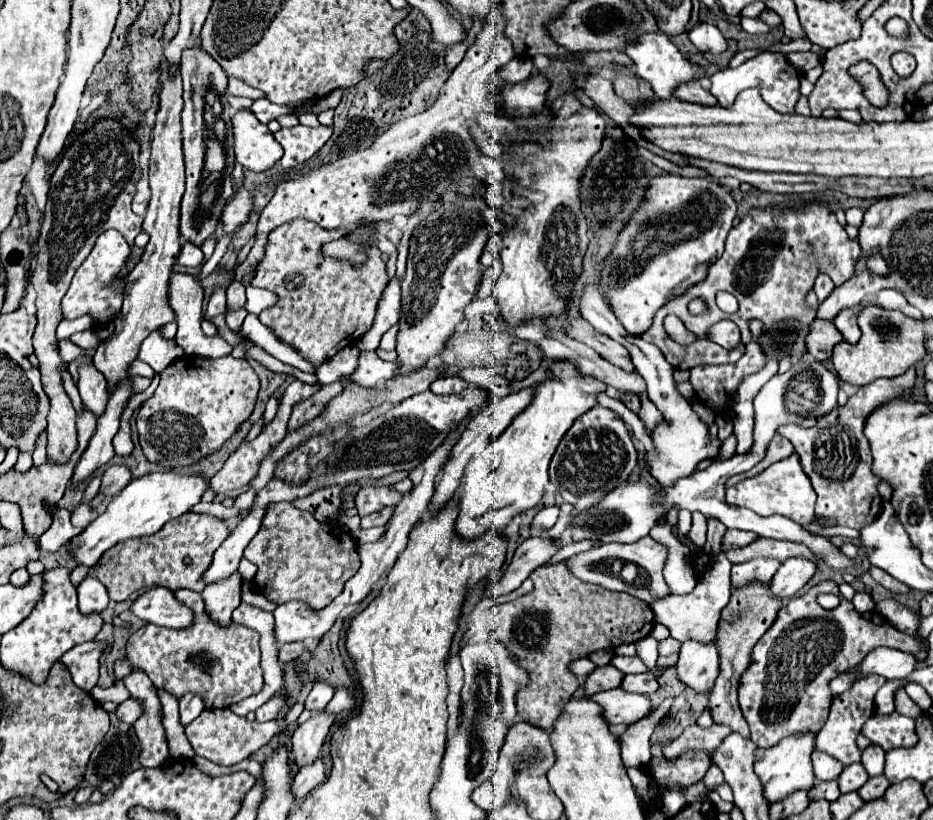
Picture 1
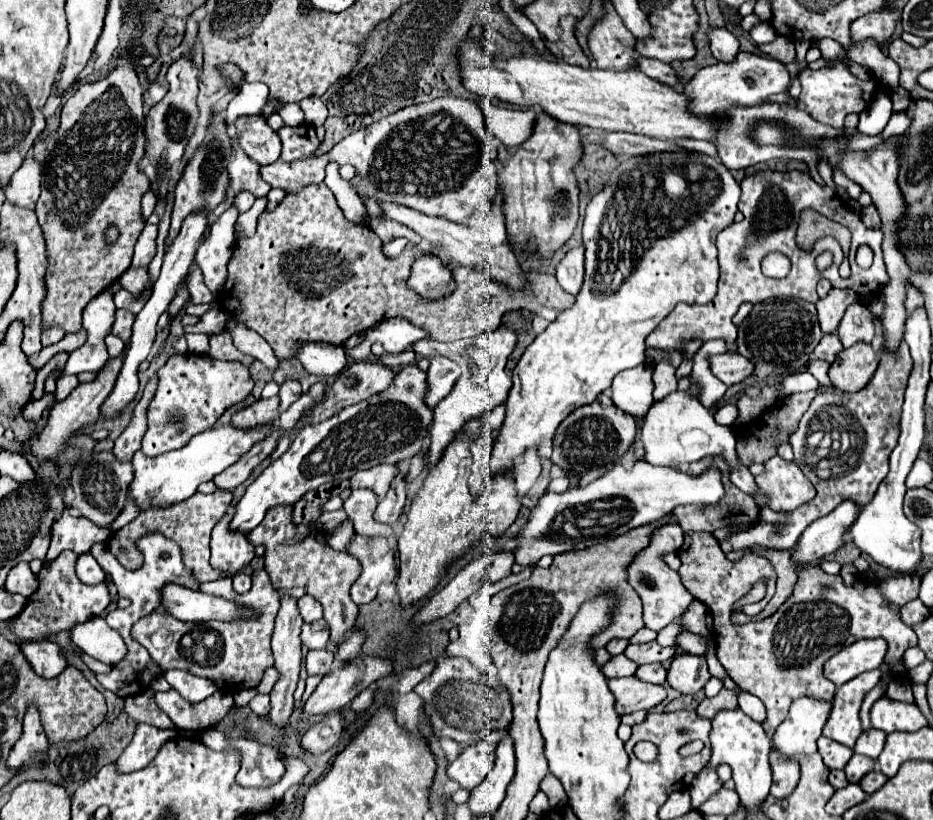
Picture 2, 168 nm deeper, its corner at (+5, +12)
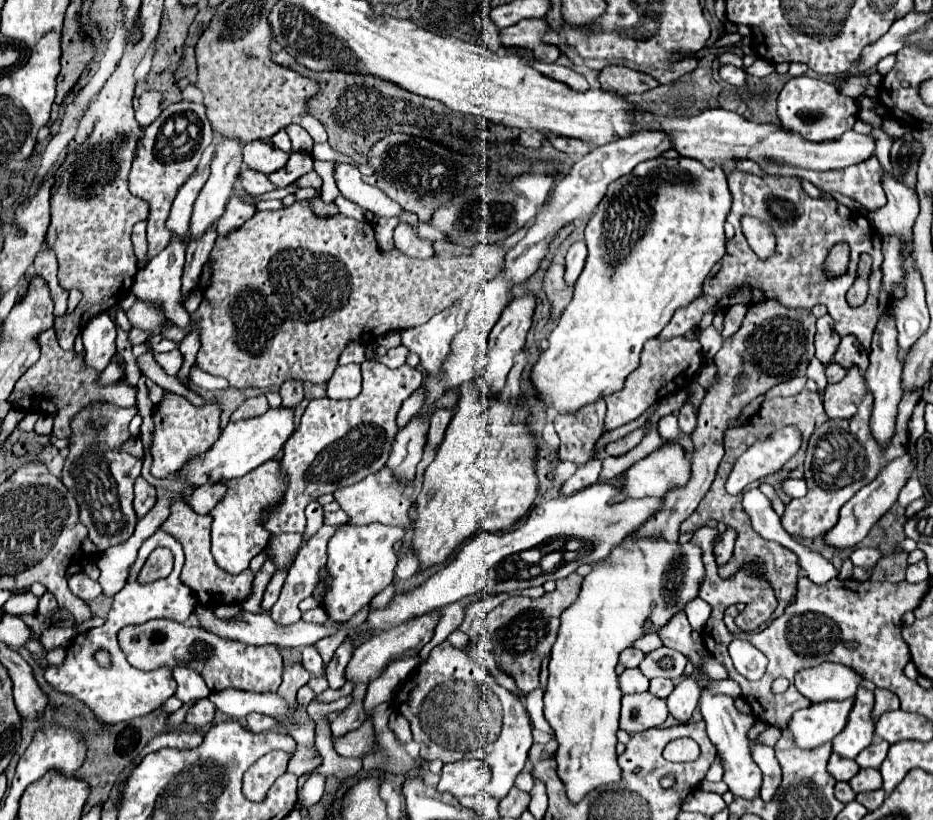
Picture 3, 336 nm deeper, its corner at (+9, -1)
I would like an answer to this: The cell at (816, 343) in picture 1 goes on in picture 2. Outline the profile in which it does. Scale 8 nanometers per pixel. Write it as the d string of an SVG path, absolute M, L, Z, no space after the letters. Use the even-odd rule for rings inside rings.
M833 333L833 335L823 335L823 339L819 341L819 345L817 345L817 349L815 349L813 353L815 353L817 359L823 359L823 361L827 361L827 363L833 363L833 361L837 359L837 355L839 355L841 349L843 349L843 347L841 347L841 341L839 341L839 337Z

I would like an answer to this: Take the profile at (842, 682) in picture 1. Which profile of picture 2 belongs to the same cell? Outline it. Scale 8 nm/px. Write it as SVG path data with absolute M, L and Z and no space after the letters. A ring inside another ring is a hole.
M861 639L855 641L853 645L841 649L839 653L835 653L831 659L825 661L823 665L823 675L835 683L837 687L841 687L843 683L851 681L853 677L871 671L871 669L879 669L885 657L885 641L881 639Z

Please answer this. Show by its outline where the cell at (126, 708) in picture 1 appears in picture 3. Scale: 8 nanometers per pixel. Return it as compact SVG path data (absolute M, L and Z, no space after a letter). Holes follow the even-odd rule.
M205 698L187 710L185 724L191 726L193 730L201 730L201 728L209 726L213 722L213 718L215 718L215 706Z

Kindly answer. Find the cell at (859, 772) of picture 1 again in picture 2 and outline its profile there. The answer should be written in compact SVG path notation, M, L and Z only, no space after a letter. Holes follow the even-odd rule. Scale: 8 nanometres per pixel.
M853 755L851 761L845 767L845 773L849 777L849 783L859 783L863 775L867 775L869 771L875 769L875 759L869 759L865 755Z

